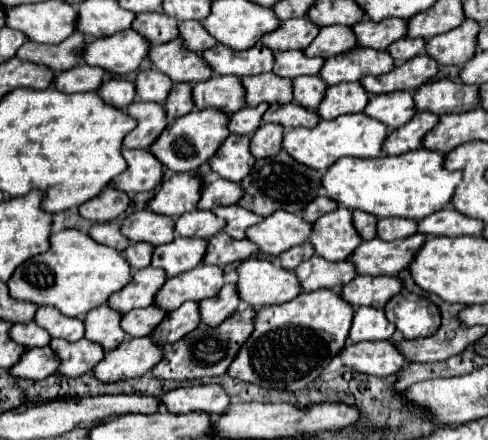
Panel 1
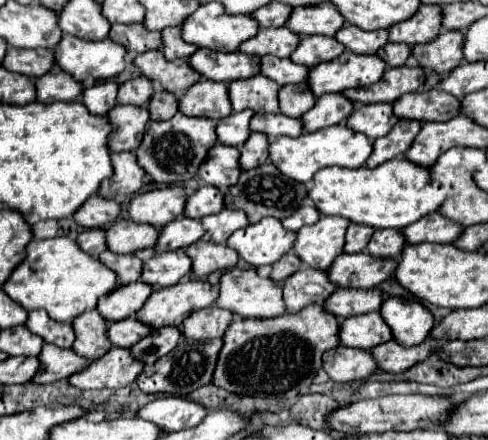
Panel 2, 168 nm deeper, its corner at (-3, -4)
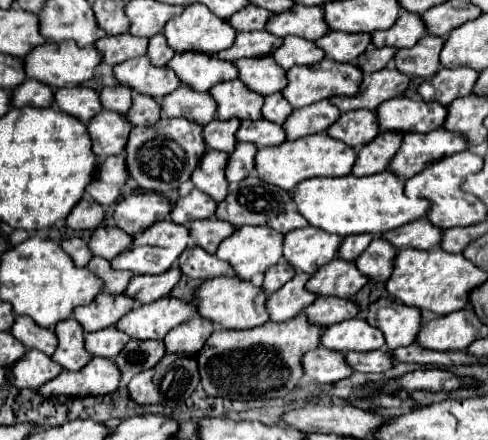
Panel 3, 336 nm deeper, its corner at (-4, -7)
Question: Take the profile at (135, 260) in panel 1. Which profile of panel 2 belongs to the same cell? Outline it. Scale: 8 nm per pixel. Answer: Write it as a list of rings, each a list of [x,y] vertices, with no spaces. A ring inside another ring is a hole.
[[[107,250],[99,256],[99,260],[103,264],[107,264],[107,268],[117,272],[119,284],[131,284],[131,282],[137,282],[141,278],[143,262],[135,254],[115,254],[115,252]]]

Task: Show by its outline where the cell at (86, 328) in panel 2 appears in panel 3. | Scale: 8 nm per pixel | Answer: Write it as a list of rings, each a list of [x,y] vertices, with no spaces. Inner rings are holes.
[[[68,317],[56,325],[54,333],[58,337],[58,347],[52,361],[68,371],[80,371],[92,359],[84,349],[84,329],[80,329],[80,325]]]

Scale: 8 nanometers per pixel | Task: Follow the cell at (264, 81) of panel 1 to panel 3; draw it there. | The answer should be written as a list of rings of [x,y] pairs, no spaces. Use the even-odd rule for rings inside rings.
[[[232,79],[232,81],[224,81],[218,83],[216,87],[212,87],[208,91],[218,109],[216,109],[216,117],[220,121],[226,119],[260,119],[260,109],[264,103],[262,95],[256,95],[254,91],[244,89],[244,83],[240,83],[240,79]]]

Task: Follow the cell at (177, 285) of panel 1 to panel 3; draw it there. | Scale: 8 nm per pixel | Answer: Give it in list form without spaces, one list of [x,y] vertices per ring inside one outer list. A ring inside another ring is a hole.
[[[162,297],[148,305],[136,305],[128,315],[124,315],[124,319],[120,319],[120,323],[116,323],[116,329],[134,339],[164,339],[170,329],[184,323],[194,313],[194,303]]]

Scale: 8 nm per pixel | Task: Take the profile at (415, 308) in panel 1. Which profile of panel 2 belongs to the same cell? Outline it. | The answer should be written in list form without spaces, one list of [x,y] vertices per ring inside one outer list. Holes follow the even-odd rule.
[[[389,296],[381,304],[381,316],[393,332],[393,338],[403,346],[421,344],[431,328],[435,328],[433,314],[415,300]]]

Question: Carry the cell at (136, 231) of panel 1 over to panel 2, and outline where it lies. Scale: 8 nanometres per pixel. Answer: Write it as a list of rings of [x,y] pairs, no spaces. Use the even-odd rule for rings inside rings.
[[[117,220],[107,228],[107,244],[111,252],[127,254],[139,252],[143,248],[153,248],[155,240],[159,238],[157,228],[149,224],[135,224],[133,220]]]

